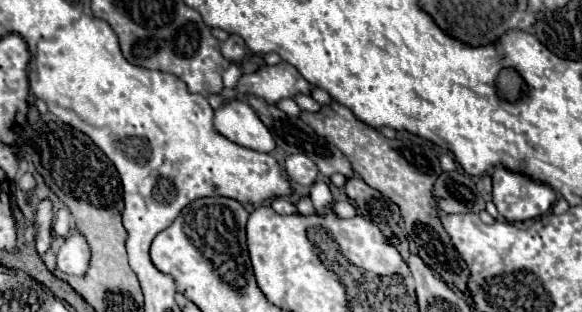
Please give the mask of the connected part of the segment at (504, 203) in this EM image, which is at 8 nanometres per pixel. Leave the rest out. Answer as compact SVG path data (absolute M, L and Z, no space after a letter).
M495 168L491 178L493 202L499 214L509 222L537 218L545 214L555 202L555 192L547 184L539 184L523 174Z

